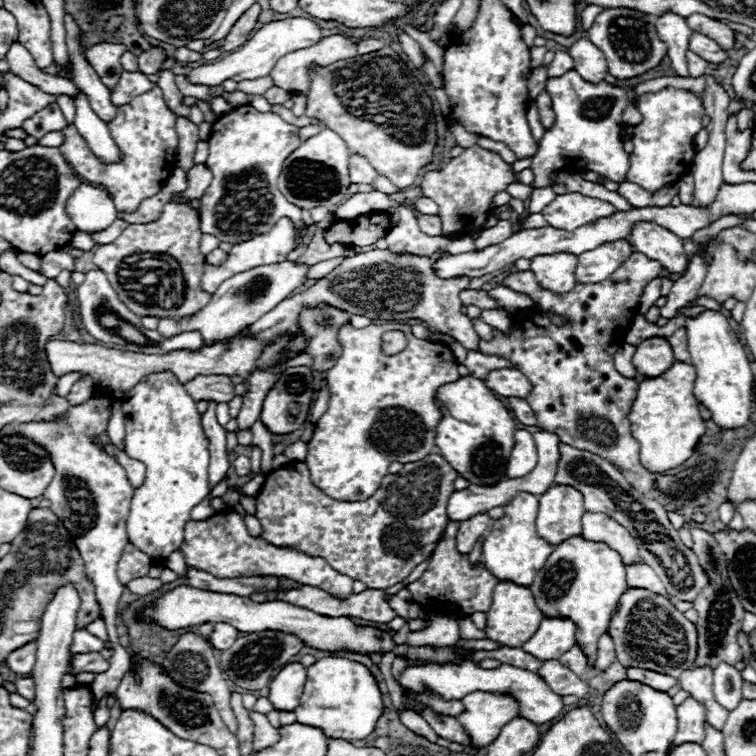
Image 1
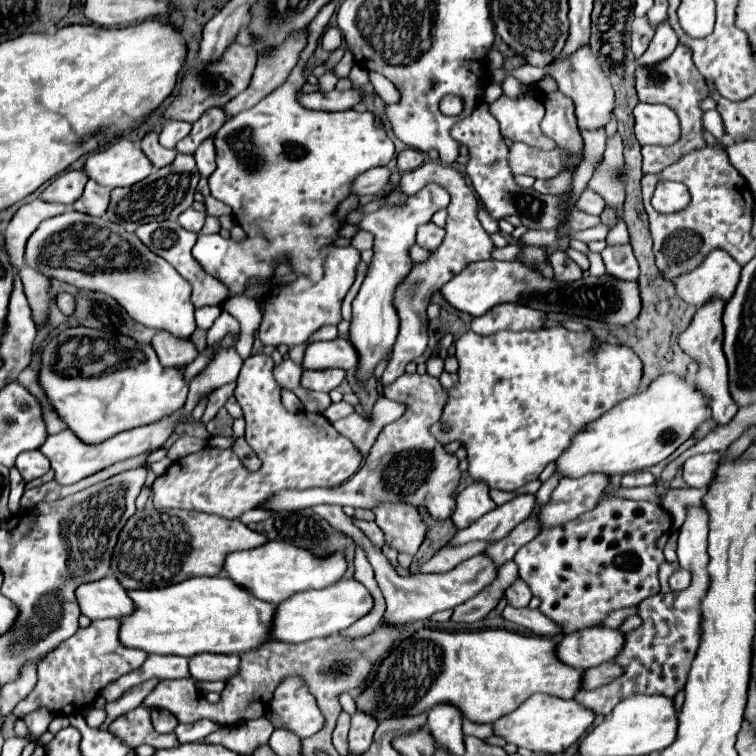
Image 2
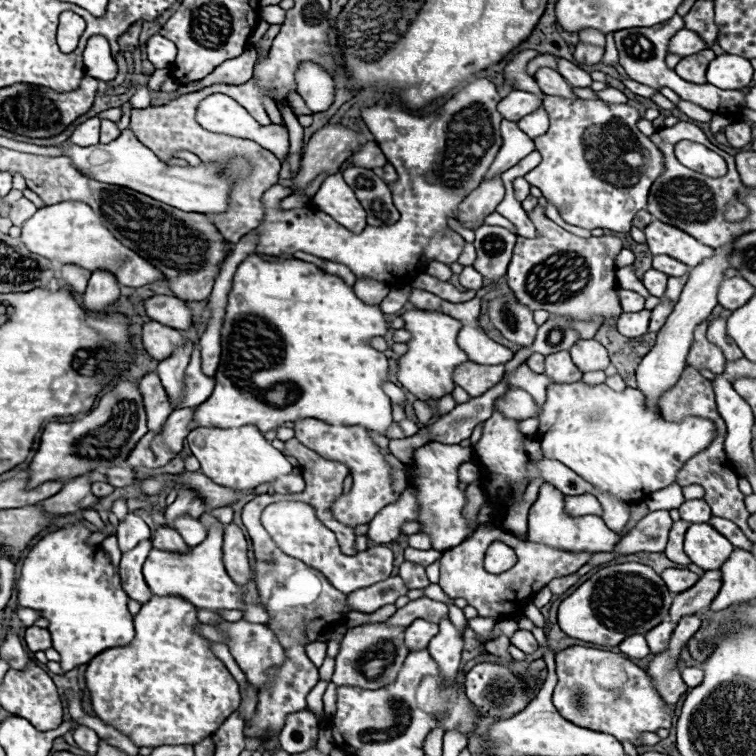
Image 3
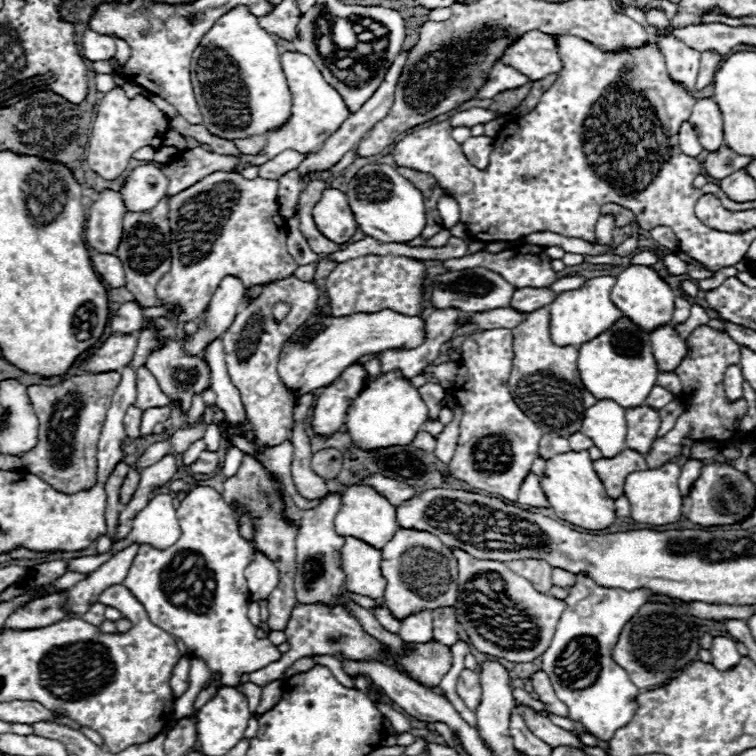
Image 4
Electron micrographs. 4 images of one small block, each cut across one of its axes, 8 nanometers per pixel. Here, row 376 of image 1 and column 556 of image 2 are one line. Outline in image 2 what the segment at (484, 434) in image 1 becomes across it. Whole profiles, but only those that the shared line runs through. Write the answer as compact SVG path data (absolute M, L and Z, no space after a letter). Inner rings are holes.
M662 374L658 376L646 390L638 392L632 398L626 398L618 402L614 408L610 408L606 414L602 414L598 420L586 424L576 436L572 436L572 444L560 454L556 460L556 474L562 478L580 478L584 474L604 474L608 478L616 474L628 474L638 472L644 468L650 468L662 460L666 460L684 440L688 440L694 430L710 416L708 412L708 400L696 392L692 384L688 384L684 378L678 378L676 374Z

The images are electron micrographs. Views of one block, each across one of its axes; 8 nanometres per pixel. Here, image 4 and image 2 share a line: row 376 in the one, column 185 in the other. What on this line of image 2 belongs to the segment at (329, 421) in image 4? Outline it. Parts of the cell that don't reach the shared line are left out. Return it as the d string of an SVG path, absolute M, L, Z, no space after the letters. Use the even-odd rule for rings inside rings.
M158 332L152 340L152 346L160 358L160 364L164 366L184 368L198 356L192 340L178 340L176 336L170 336L170 332Z

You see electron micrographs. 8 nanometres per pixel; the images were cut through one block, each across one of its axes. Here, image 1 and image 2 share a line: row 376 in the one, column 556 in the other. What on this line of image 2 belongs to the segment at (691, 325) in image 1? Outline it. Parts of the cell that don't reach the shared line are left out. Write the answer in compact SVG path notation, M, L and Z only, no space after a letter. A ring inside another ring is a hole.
M534 694L520 708L496 720L492 728L494 736L502 736L508 744L518 748L528 748L532 752L564 752L586 732L586 728L594 722L594 716L596 714L592 710L584 708L574 698L564 700L548 694Z

